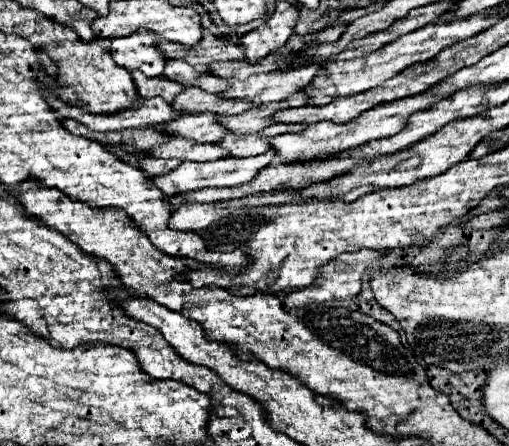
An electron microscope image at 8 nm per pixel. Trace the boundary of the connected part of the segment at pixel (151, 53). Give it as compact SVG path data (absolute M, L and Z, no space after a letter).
M134 36L112 40L112 58L126 70L142 70L146 76L162 76L166 58L158 48L134 42Z

